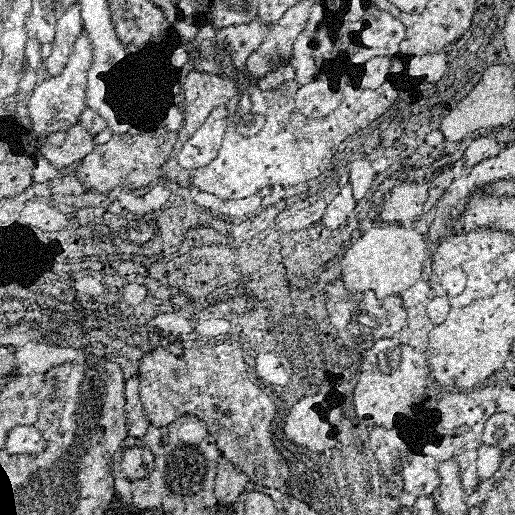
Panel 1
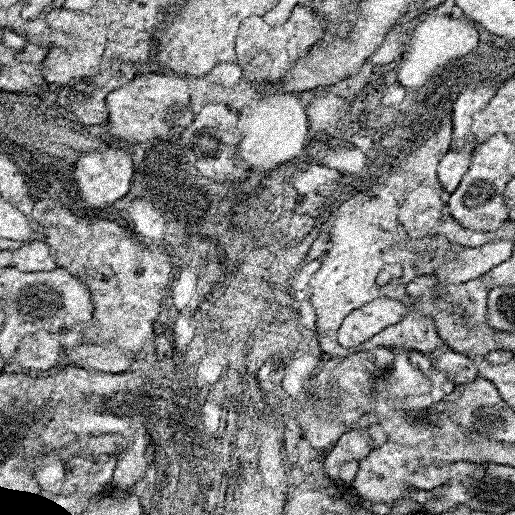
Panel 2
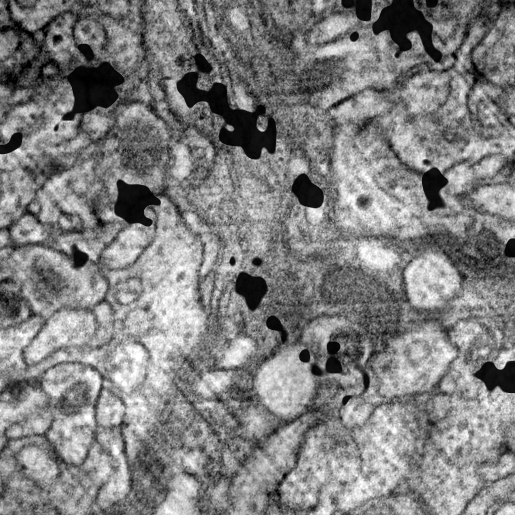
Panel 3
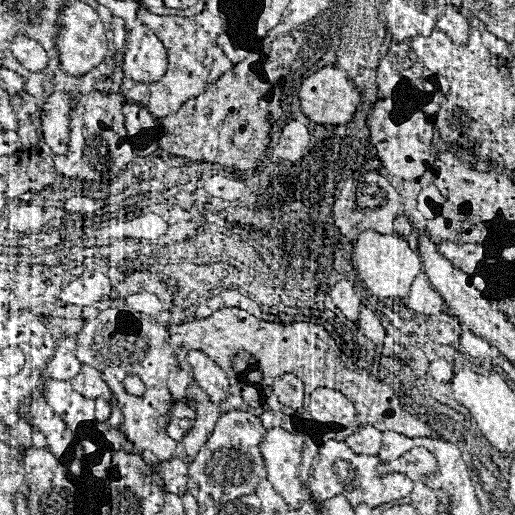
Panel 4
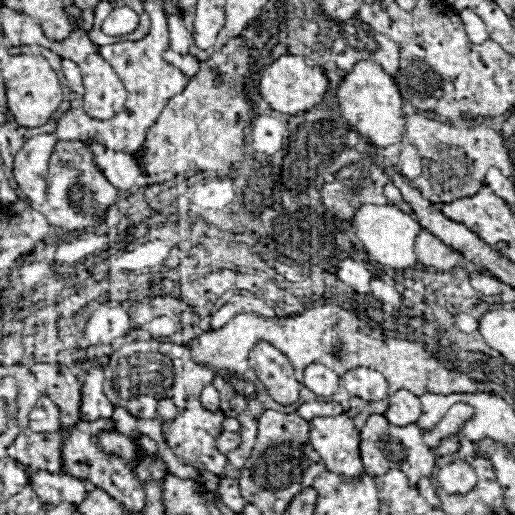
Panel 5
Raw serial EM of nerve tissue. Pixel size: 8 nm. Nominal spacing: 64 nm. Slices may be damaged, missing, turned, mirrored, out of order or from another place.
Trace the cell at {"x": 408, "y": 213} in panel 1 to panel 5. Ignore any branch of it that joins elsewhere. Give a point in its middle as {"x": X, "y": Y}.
{"x": 432, "y": 252}

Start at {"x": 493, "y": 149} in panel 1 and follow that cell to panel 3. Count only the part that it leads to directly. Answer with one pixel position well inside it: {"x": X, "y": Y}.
{"x": 220, "y": 496}

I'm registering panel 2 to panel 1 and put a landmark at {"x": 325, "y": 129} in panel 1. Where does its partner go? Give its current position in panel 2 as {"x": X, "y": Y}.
{"x": 394, "y": 205}

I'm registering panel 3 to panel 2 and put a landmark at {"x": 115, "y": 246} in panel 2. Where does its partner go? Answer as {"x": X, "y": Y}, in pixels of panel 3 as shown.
{"x": 394, "y": 216}

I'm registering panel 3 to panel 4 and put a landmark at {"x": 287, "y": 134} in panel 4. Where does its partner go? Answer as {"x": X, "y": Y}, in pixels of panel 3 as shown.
{"x": 384, "y": 255}

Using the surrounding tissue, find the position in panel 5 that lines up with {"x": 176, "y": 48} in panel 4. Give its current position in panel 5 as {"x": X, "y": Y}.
{"x": 128, "y": 73}

